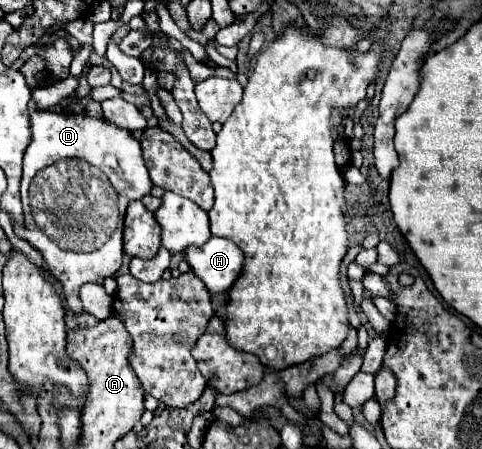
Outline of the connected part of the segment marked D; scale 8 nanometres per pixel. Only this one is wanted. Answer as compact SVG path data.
M34 111L30 115L30 131L32 141L24 153L24 169L36 171L56 163L64 157L78 157L94 167L98 167L108 181L114 185L120 201L120 213L124 215L124 209L128 201L142 199L150 193L152 181L148 175L148 169L142 159L140 143L132 137L130 131L116 127L114 123L108 123L106 119L92 119L86 115L60 115L60 113L42 113Z

